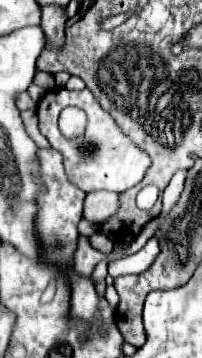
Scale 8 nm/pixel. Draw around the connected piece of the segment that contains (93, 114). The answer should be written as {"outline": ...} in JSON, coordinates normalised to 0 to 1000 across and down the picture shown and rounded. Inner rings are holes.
{"outline":[[[312,243],[312,249],[233,254],[183,293],[183,321],[193,321],[203,372],[233,383],[252,411],[312,433],[312,461],[322,461],[322,483],[342,506],[371,522],[411,528],[421,539],[490,534],[490,528],[609,539],[649,528],[658,517],[678,517],[728,483],[738,455],[748,455],[728,422],[698,422],[698,411],[678,411],[579,355],[579,344],[559,344],[559,327],[510,299],[490,299],[480,277],[460,271],[441,249],[342,254]],[[342,293],[371,293],[431,316],[431,360],[421,360],[421,377],[391,388],[322,388],[312,372],[292,366],[292,321]]]}

